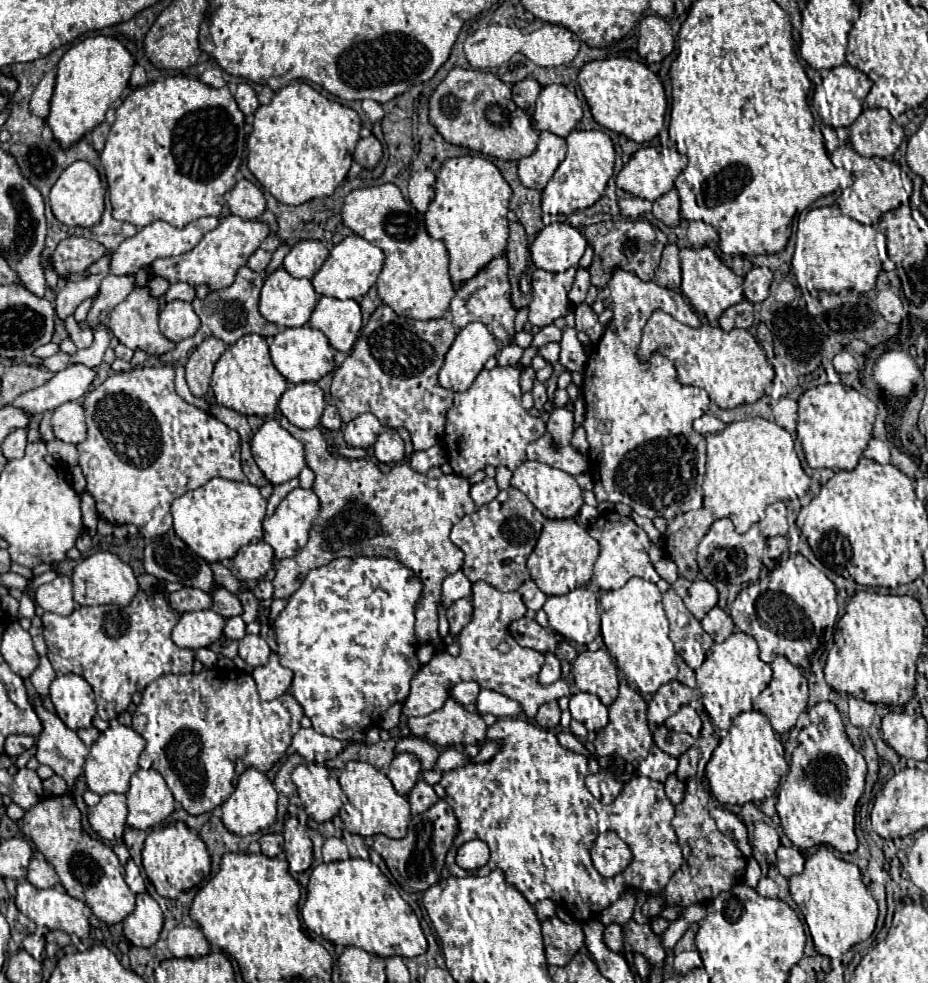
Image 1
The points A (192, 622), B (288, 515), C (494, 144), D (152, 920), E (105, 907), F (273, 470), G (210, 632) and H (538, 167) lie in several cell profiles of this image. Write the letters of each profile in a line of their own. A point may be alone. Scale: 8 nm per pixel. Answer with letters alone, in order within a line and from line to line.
A G
B
C
D
E
F
H

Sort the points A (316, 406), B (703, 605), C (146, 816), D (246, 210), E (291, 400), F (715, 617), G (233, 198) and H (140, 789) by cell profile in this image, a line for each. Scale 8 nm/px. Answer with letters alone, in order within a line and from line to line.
A E
B
C H
D G
F

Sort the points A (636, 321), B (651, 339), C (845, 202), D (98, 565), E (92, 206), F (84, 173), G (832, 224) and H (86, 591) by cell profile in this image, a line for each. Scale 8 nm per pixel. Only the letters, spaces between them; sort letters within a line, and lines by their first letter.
A
B
C
D H
E F
G

